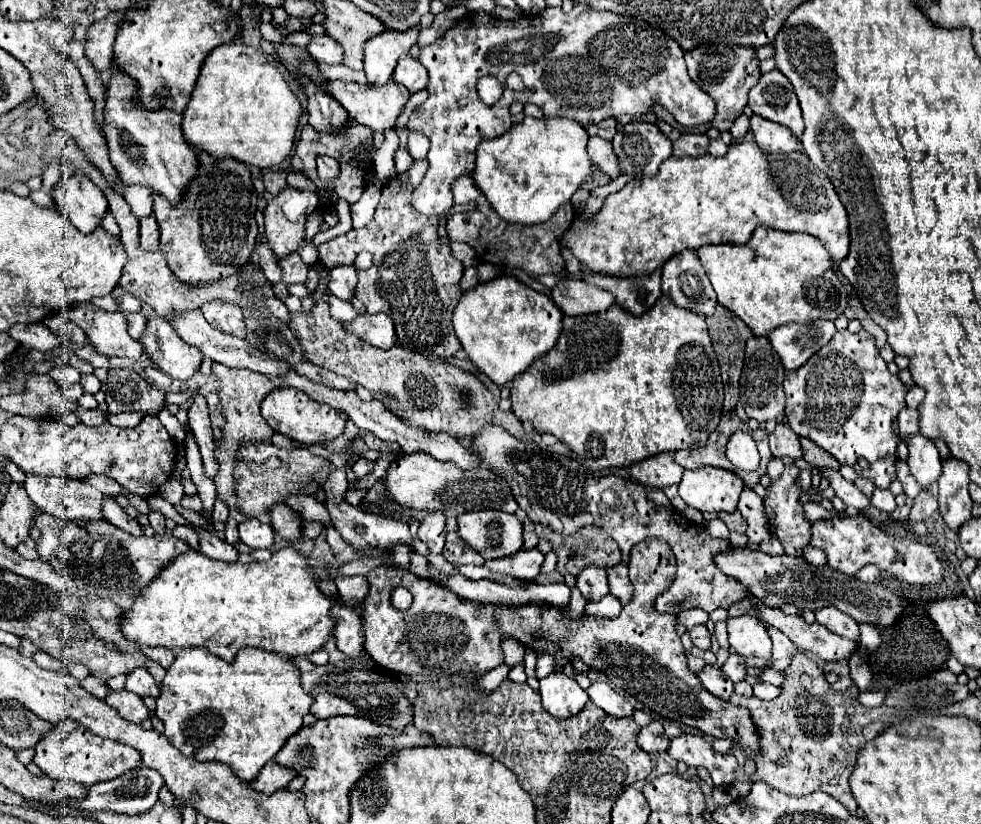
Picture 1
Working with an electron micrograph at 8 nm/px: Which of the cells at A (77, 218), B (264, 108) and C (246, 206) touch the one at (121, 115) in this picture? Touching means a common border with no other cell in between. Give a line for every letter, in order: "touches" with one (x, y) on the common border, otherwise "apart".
A: apart
B: touches (184, 137)
C: touches (186, 189)

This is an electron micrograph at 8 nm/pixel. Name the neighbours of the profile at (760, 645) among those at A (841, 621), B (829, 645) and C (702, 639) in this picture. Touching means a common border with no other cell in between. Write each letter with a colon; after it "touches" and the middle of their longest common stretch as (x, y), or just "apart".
A: apart
B: touches (760, 618)
C: apart

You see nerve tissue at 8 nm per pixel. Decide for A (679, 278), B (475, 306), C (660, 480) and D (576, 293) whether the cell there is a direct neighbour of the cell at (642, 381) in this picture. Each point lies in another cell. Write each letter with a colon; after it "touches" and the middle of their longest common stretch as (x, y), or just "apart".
A: touches (682, 307)
B: touches (540, 355)
C: touches (649, 457)
D: touches (589, 313)

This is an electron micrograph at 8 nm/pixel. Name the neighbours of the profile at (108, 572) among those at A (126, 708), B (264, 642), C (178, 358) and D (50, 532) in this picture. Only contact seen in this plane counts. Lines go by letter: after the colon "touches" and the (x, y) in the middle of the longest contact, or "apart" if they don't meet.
A: apart
B: touches (156, 577)
C: apart
D: touches (59, 542)

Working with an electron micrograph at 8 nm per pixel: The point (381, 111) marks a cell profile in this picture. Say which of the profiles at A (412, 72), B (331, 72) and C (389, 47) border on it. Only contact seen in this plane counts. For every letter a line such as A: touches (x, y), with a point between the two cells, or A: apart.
A: touches (402, 85)
B: touches (340, 79)
C: touches (379, 84)

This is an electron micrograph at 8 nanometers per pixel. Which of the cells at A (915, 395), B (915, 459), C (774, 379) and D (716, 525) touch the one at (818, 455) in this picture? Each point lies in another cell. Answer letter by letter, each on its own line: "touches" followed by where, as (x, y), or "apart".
A: apart
B: apart
C: apart
D: apart

